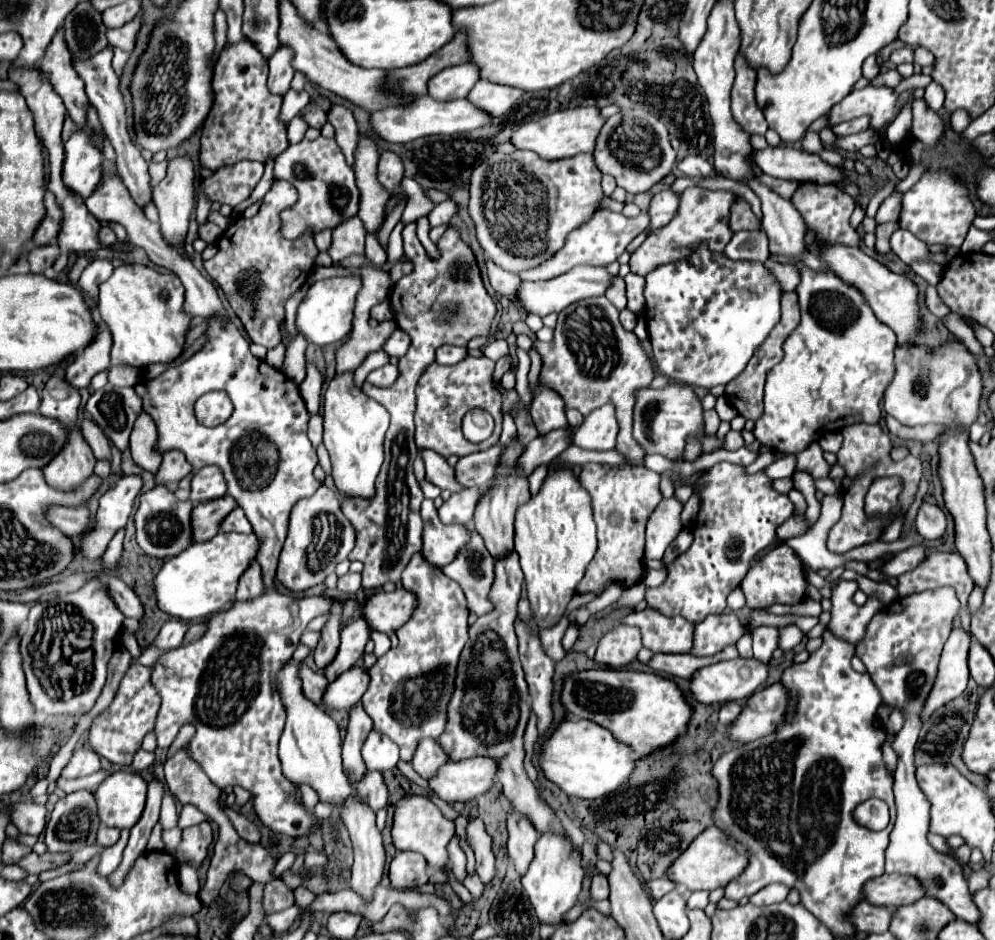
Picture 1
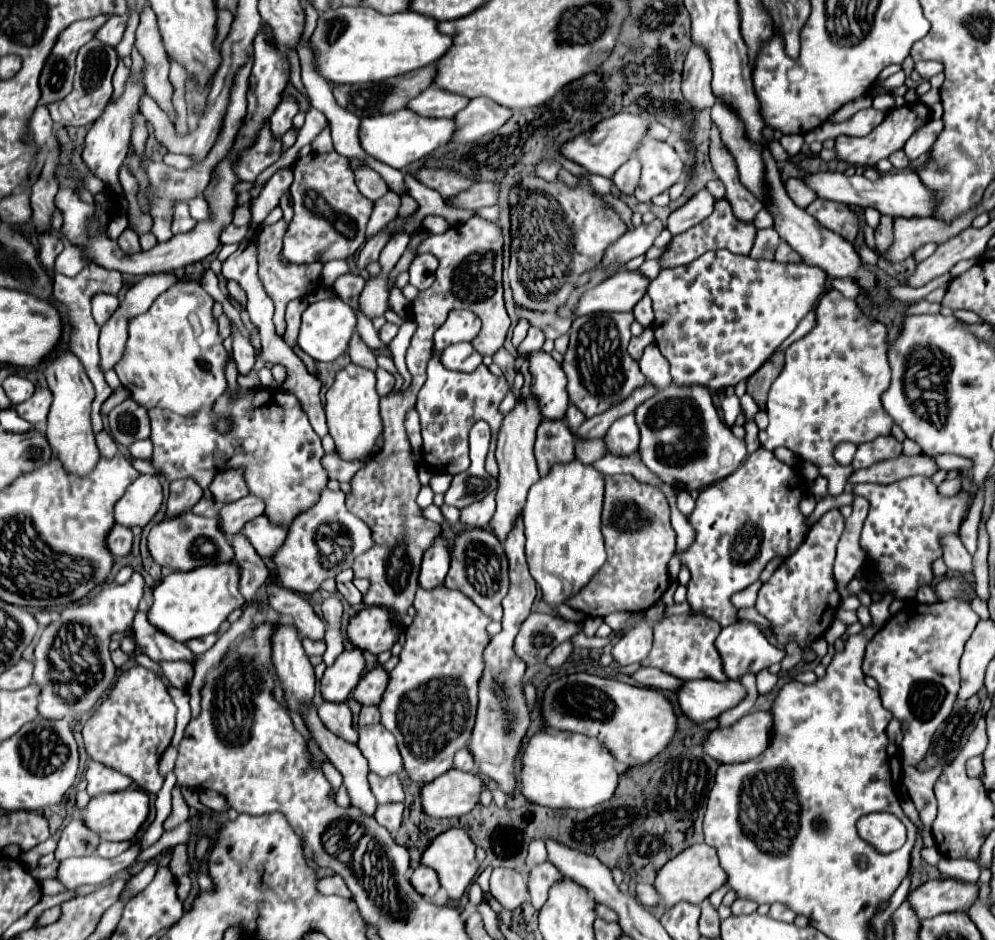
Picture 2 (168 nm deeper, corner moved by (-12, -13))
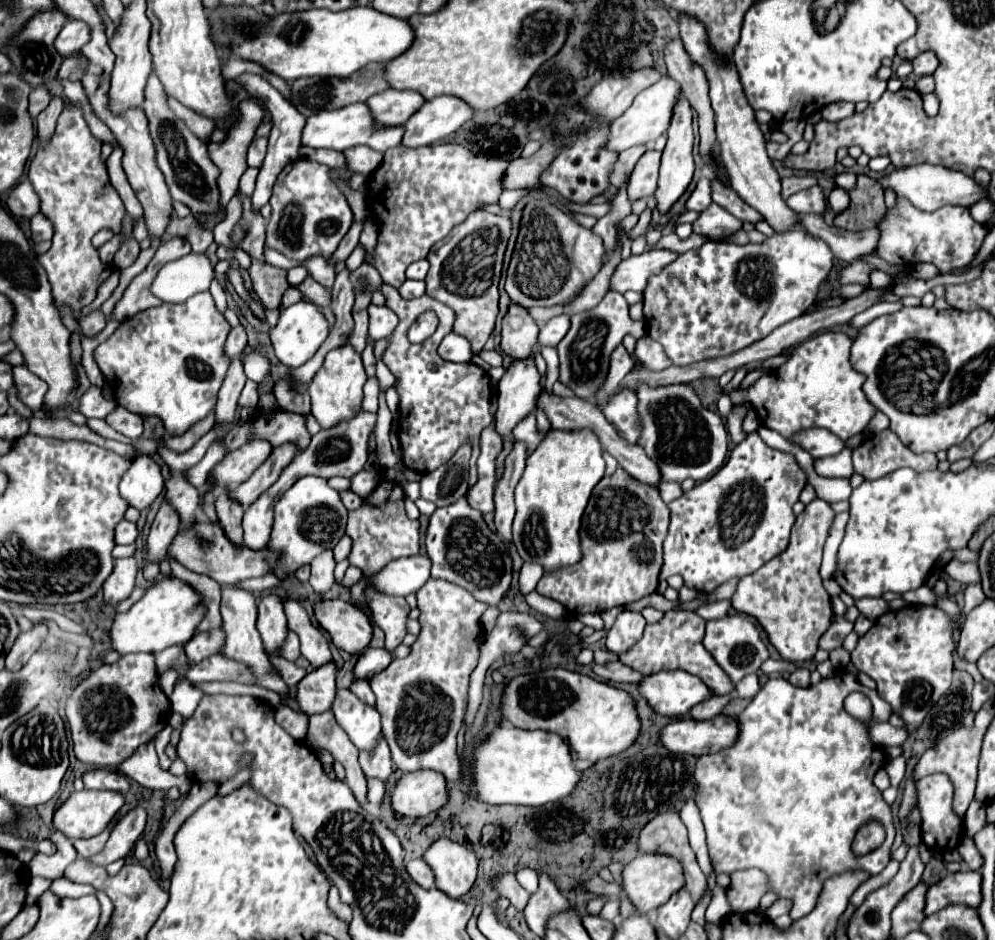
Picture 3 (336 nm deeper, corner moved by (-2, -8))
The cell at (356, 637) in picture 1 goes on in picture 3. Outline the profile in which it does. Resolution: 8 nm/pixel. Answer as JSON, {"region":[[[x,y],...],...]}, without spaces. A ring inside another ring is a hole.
{"region":[[[329,661],[327,665],[321,665],[313,669],[309,675],[301,679],[297,685],[297,703],[305,715],[313,713],[323,713],[333,705],[337,687],[335,687],[335,677],[337,677],[337,663]]]}

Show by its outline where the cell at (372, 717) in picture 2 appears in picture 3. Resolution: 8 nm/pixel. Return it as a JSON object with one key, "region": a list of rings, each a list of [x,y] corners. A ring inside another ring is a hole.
{"region":[[[353,681],[351,683],[351,687],[349,687],[365,705],[375,705],[375,695],[373,695],[373,691],[371,691],[371,687],[369,687],[369,681]]]}

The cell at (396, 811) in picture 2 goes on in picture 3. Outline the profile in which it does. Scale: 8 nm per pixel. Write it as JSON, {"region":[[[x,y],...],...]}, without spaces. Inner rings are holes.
{"region":[[[369,779],[367,803],[371,803],[375,809],[379,809],[383,805],[383,797],[385,797],[385,783],[381,783],[379,779]]]}

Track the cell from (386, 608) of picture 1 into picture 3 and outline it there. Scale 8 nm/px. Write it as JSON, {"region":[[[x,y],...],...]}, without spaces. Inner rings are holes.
{"region":[[[323,599],[315,603],[315,617],[331,635],[333,645],[347,653],[363,653],[373,637],[369,615],[363,607],[353,603],[341,599]]]}

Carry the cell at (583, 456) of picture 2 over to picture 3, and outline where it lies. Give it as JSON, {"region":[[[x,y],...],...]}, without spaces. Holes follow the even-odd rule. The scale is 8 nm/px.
{"region":[[[543,347],[541,349],[543,359],[547,361],[546,390],[553,393],[553,385],[557,381],[557,349],[555,347]]]}

